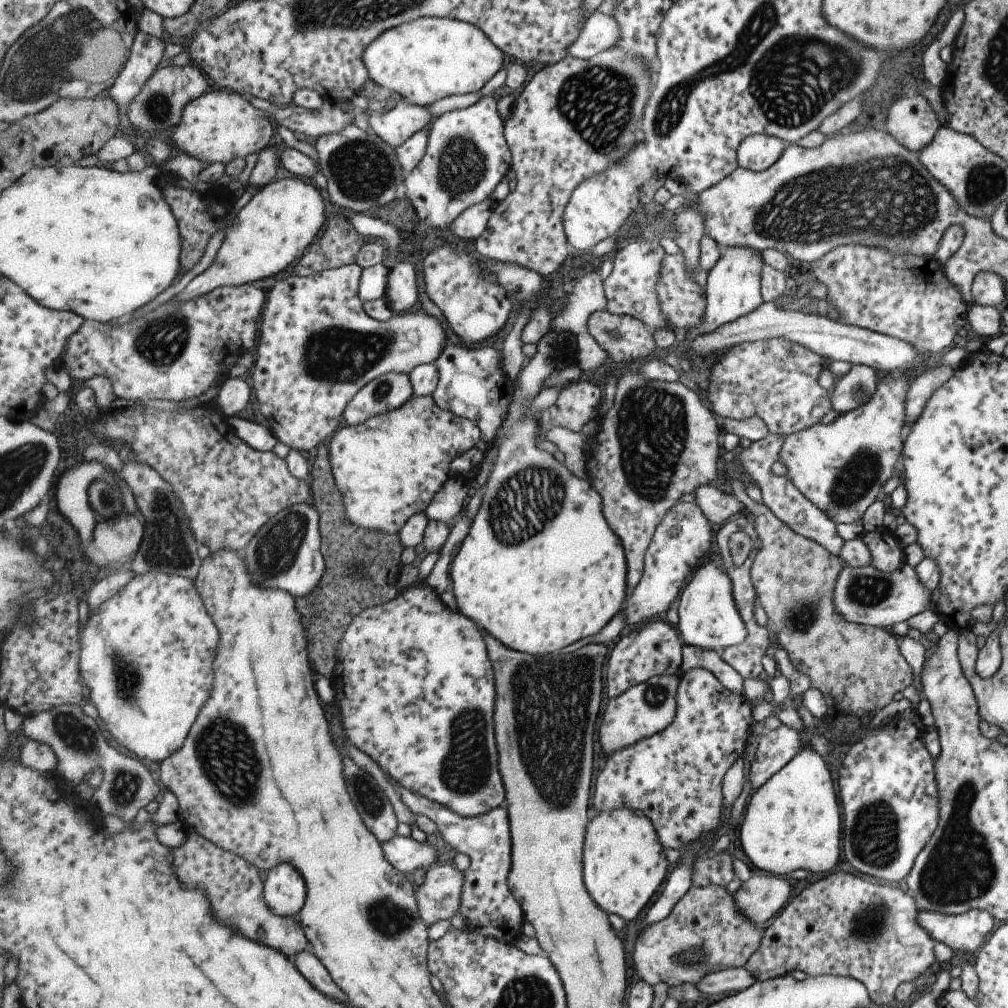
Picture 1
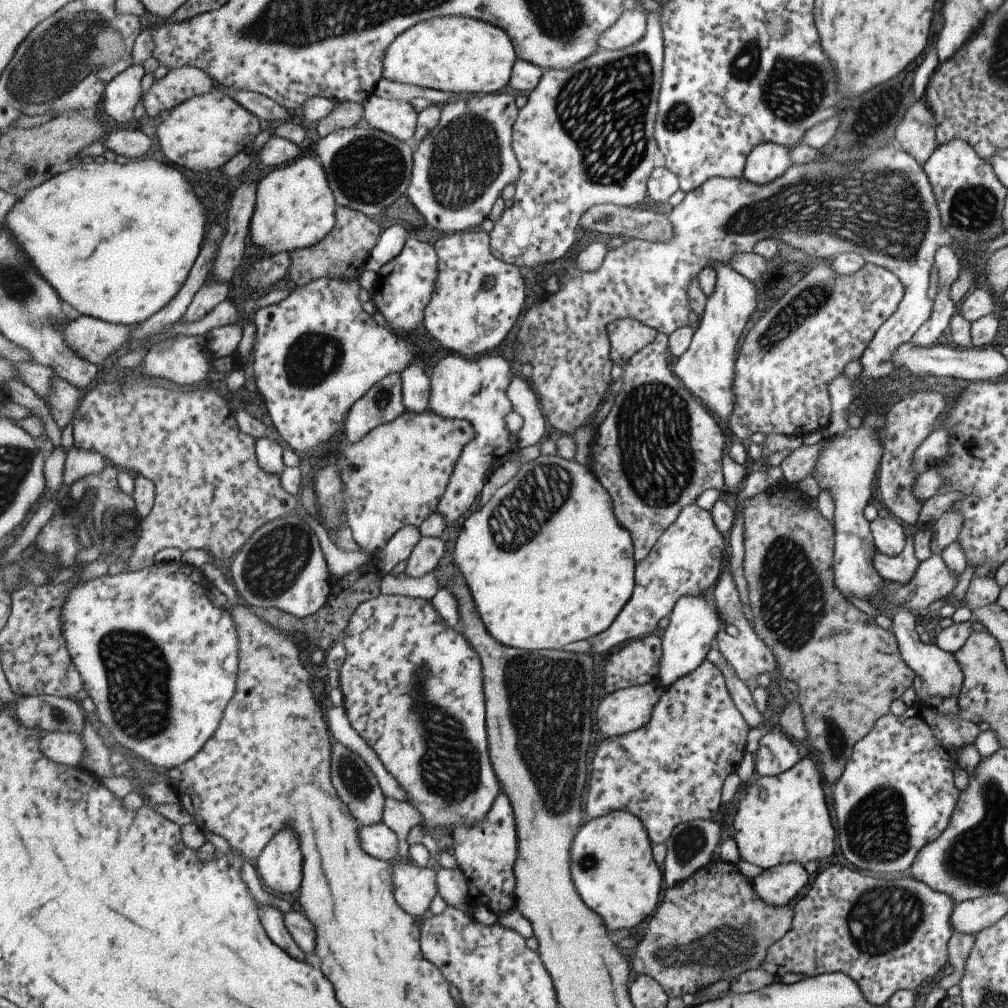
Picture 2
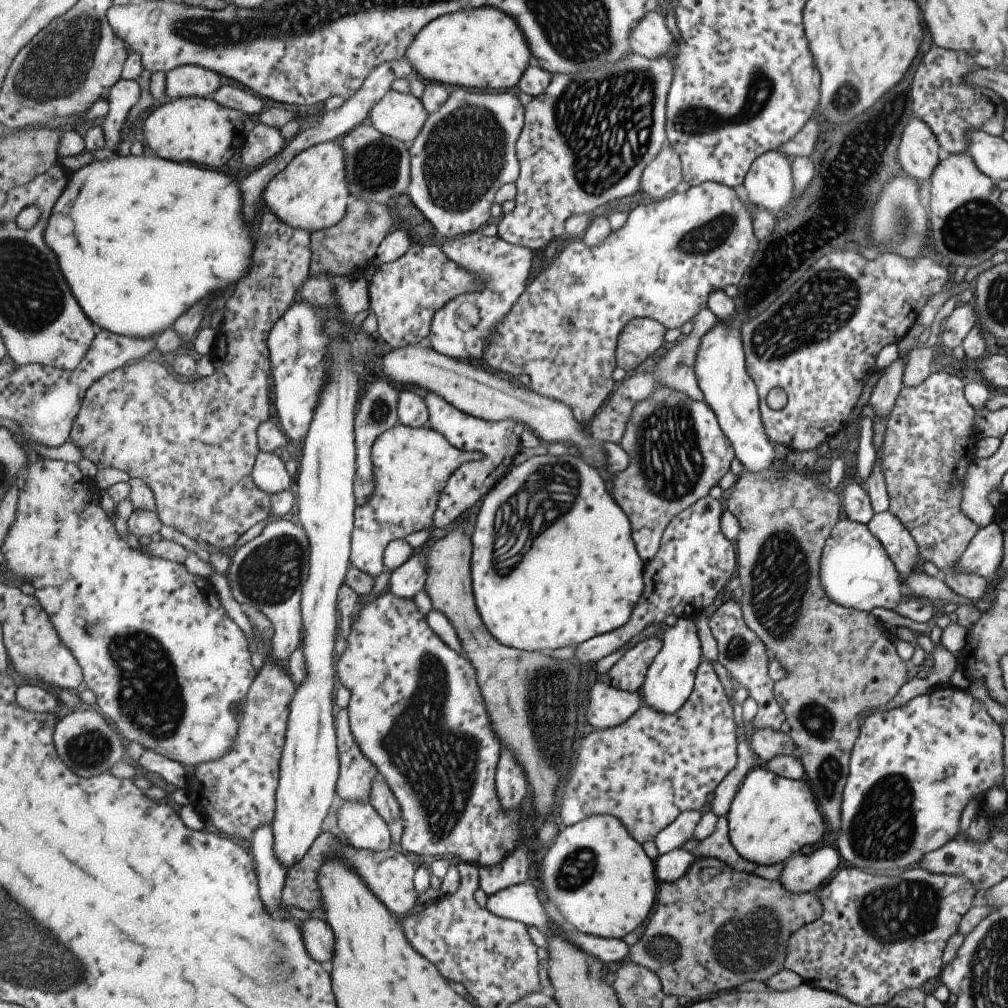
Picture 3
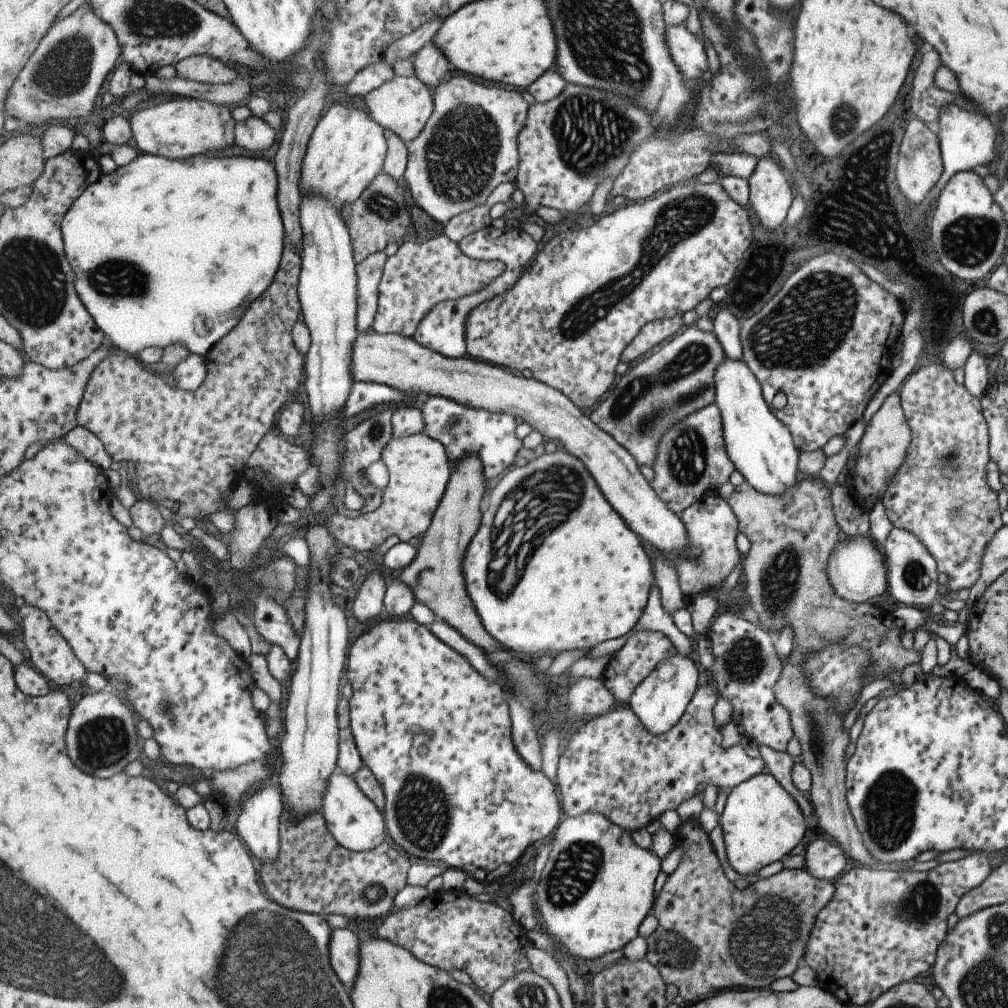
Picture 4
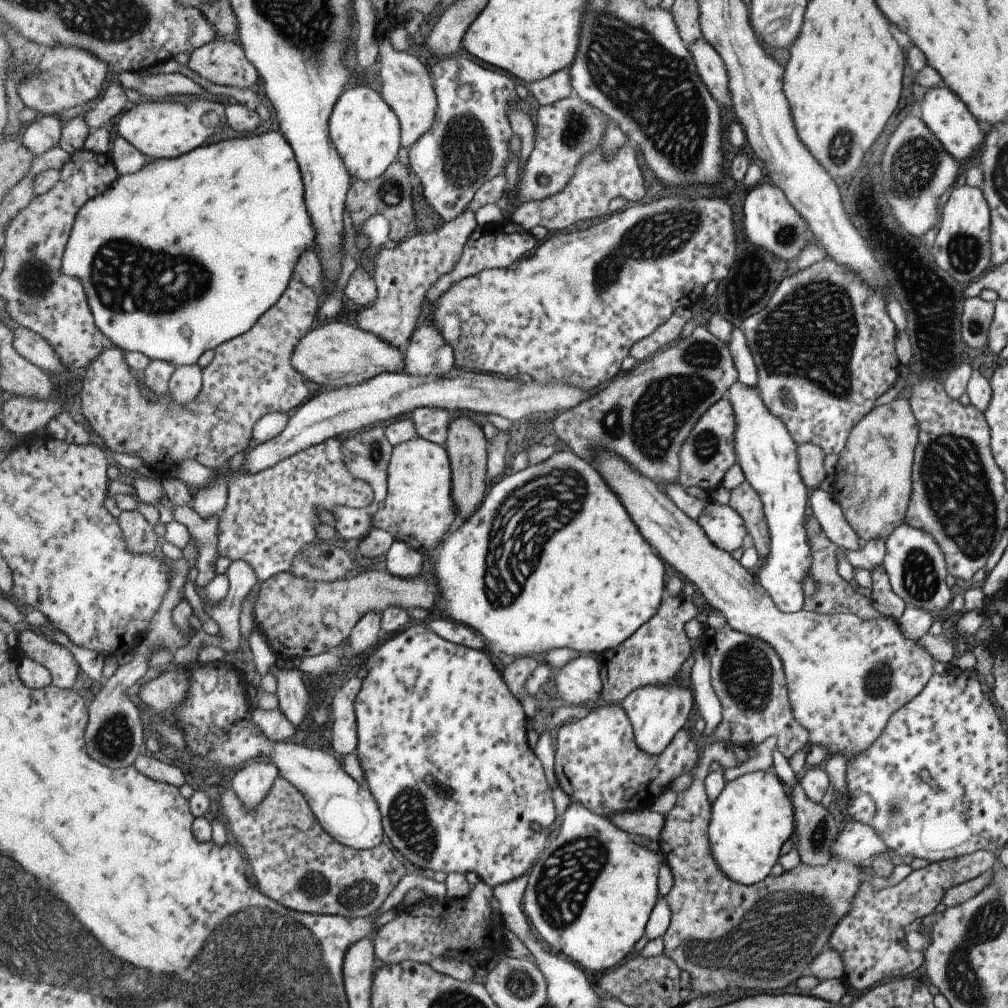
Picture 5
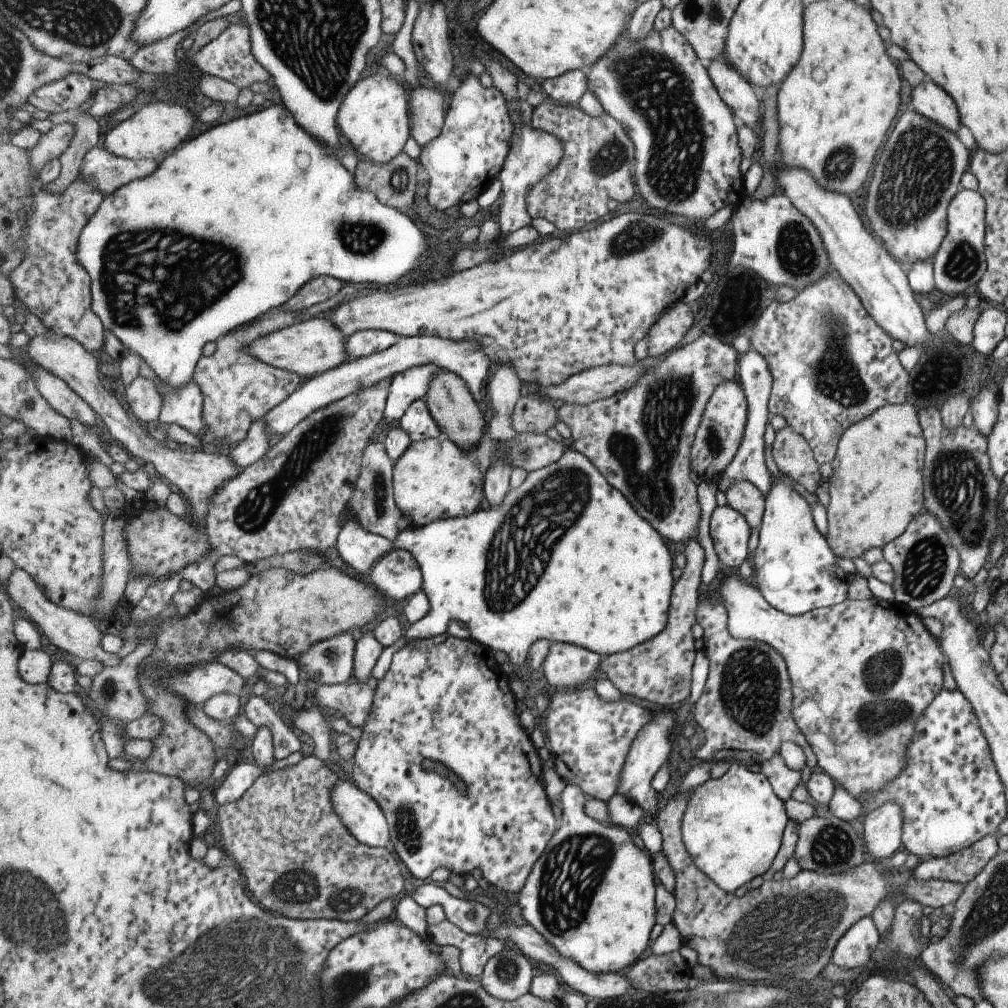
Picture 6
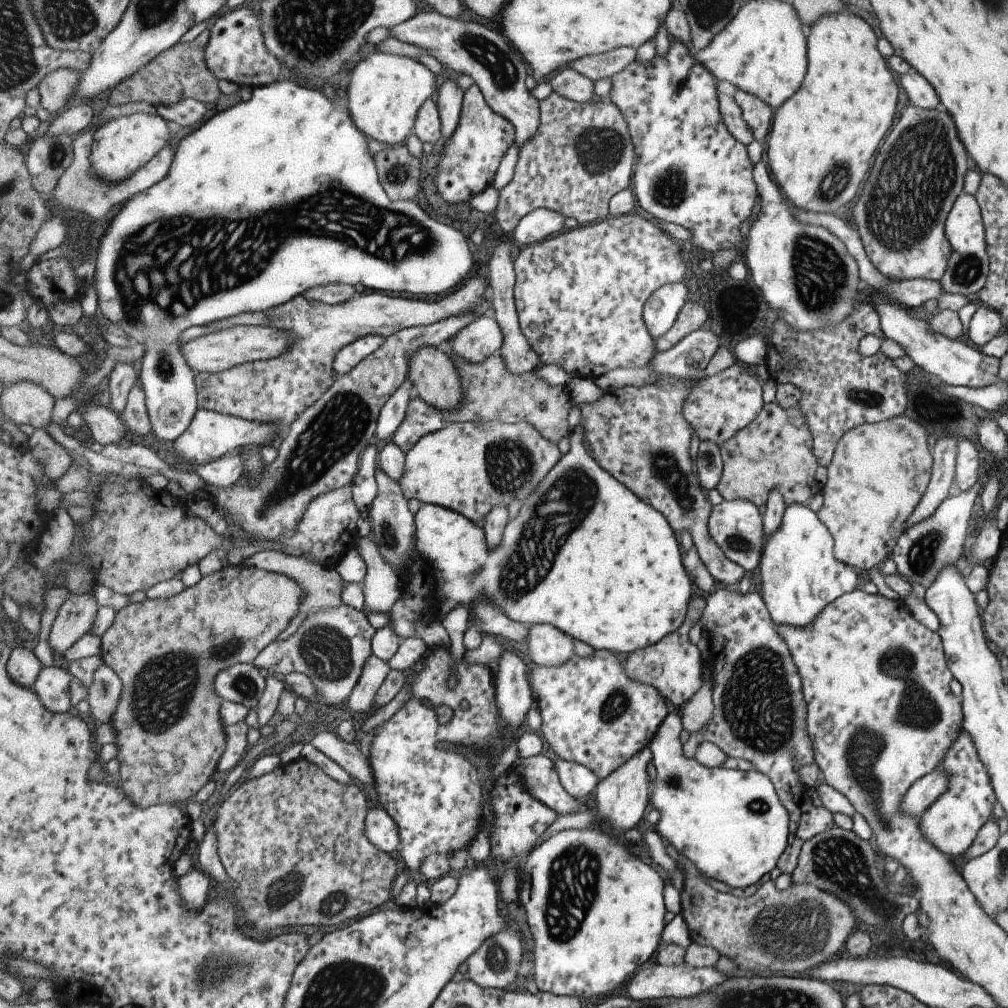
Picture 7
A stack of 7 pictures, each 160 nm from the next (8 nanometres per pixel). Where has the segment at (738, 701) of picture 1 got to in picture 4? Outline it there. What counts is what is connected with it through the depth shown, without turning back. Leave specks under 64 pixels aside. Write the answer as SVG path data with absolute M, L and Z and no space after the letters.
M711 680L701 682L683 718L675 727L663 734L651 732L641 722L637 713L627 706L602 717L592 718L568 738L569 744L561 755L555 783L566 816L601 813L622 829L632 832L639 828L647 828L667 811L677 811L685 801L695 796L703 797L704 791L701 792L701 788L706 789L707 785L730 790L751 776L761 773L761 768L765 764L760 756L752 759L739 744L725 748L725 732L721 732L724 726L717 724L717 716L713 716L717 700L721 700L721 695Z

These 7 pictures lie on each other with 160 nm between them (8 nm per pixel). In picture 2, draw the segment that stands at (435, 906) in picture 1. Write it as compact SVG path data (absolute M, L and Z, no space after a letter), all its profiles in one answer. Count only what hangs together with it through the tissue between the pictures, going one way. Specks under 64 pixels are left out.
M399 860L394 863L397 900L410 915L422 919L429 914L435 896L440 894L438 872L431 869L429 864L417 868L411 863L403 866L396 866L396 863L400 863Z

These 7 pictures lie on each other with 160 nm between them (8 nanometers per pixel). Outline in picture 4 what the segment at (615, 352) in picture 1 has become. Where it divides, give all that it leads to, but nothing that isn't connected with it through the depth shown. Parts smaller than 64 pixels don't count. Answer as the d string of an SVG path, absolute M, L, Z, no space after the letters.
M677 315L670 319L659 319L647 324L633 339L633 342L625 348L624 354L621 357L622 362L631 364L631 362L639 360L641 356L645 356L649 350L653 350L661 342L673 338L679 332L681 324L683 324L683 315Z

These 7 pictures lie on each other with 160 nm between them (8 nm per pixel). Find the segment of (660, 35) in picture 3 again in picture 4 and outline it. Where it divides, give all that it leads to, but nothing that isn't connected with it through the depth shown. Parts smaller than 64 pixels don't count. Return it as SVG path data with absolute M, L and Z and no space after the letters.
M683 23L677 26L668 26L668 47L671 49L672 58L680 66L685 80L695 78L699 80L707 66L707 52L705 46L687 30Z

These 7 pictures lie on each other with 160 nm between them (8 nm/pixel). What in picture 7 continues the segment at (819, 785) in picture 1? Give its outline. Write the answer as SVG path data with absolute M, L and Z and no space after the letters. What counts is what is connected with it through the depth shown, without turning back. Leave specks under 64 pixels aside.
M671 712L664 720L650 747L656 768L655 789L650 798L653 809L660 813L655 826L662 838L677 852L692 860L709 878L723 882L730 888L749 890L763 874L776 867L777 859L788 843L788 812L780 802L772 781L757 770L706 768L698 760L690 759L681 744L681 715Z

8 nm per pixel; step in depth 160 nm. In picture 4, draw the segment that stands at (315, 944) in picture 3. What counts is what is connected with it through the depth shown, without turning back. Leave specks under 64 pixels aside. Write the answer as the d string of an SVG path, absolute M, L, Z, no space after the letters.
M352 926L336 928L330 944L332 964L345 986L353 986L359 972L359 932Z

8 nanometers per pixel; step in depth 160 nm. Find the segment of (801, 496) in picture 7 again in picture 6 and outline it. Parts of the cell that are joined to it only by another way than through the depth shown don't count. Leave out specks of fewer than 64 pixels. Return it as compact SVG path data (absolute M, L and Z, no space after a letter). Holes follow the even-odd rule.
M786 424L774 434L771 458L781 473L789 475L791 480L801 484L808 492L813 493L820 484L819 465L812 457L809 445L789 425ZM749 480L741 481L730 486L724 493L726 504L745 516L749 526L760 528L763 521L763 493Z

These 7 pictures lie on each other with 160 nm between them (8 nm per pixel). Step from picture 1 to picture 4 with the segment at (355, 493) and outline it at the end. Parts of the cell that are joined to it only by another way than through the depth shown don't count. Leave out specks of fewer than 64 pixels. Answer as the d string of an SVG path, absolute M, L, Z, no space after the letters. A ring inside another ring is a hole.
M417 433L408 437L393 437L384 448L382 462L388 466L389 482L384 489L383 504L374 511L369 513L361 513L356 517L346 517L335 515L332 519L328 517L319 517L313 509L309 510L309 514L317 523L323 523L345 546L352 548L355 554L361 553L369 558L376 557L375 553L382 544L392 536L402 536L407 541L412 538L419 538L428 531L432 526L433 517L436 510L440 507L441 501L444 499L448 490L448 484L452 478L453 468L451 460L448 457L448 451L445 445L437 439L430 437L425 433ZM369 573L359 586L353 611L359 622L379 618L385 612L385 597L388 589L387 578L381 573Z

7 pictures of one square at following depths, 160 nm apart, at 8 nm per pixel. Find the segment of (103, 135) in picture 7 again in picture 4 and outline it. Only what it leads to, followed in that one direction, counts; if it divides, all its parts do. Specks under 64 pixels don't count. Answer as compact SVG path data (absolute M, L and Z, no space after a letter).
M191 97L171 98L136 112L129 120L139 150L147 154L185 160L207 152L219 152L236 144L237 125L231 116L231 108L209 101Z

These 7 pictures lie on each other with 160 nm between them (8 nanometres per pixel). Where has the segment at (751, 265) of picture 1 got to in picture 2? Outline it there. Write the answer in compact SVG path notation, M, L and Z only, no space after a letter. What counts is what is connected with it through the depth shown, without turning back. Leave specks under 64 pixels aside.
M709 260L707 266L714 270L715 282L708 303L701 316L700 324L694 332L690 349L680 356L673 365L675 376L679 377L690 388L709 412L718 418L728 418L735 410L735 392L733 392L733 358L737 354L737 340L745 322L757 304L757 291L748 278L741 276L731 267L717 260Z

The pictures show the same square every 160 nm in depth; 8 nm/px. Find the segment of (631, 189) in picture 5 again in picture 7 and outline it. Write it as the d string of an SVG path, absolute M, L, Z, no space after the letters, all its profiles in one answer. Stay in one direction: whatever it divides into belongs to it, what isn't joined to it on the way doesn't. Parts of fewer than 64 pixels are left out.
M553 90L539 101L538 134L519 148L514 165L513 180L499 191L499 206L493 216L503 232L518 232L521 219L537 209L557 211L567 218L575 218L579 225L590 225L605 220L610 213L611 199L622 190L633 186L633 166L636 148L622 110L610 99L596 98L580 103Z

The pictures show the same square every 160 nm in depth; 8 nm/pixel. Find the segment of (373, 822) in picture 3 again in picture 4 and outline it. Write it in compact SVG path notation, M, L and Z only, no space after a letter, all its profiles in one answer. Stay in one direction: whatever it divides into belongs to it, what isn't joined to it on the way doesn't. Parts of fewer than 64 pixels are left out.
M343 771L334 772L330 776L322 810L333 836L349 850L372 851L387 840L387 820L384 813L375 801L360 789L354 777Z

